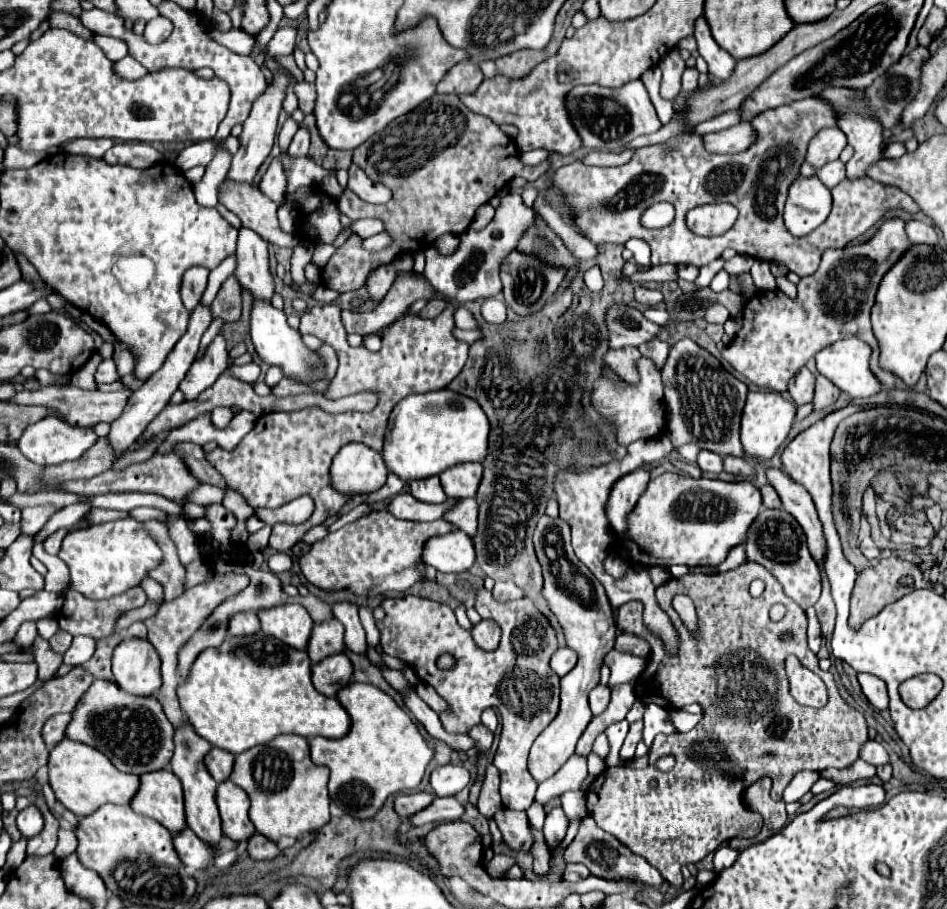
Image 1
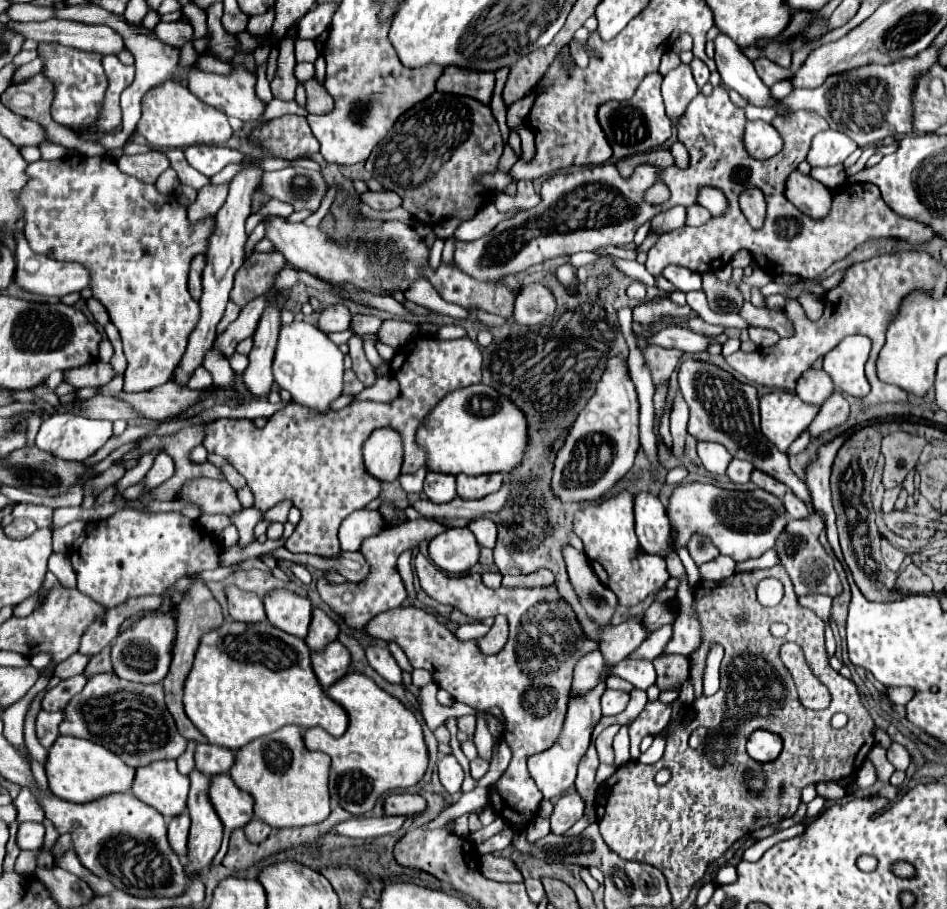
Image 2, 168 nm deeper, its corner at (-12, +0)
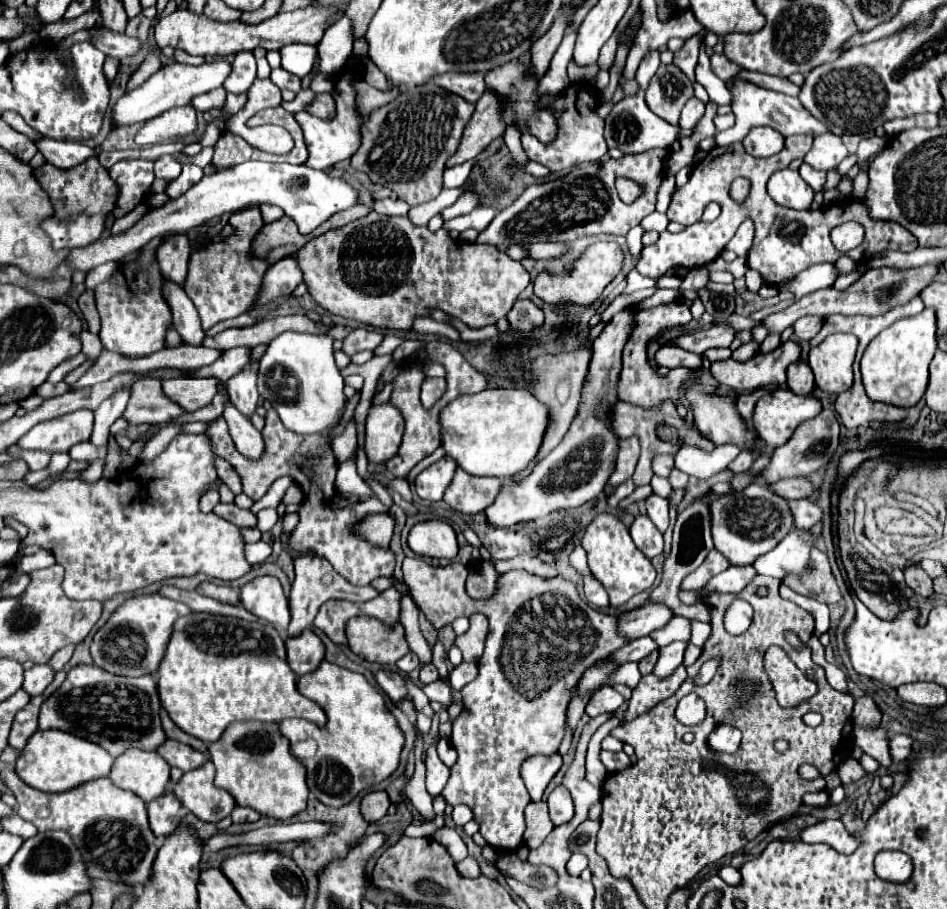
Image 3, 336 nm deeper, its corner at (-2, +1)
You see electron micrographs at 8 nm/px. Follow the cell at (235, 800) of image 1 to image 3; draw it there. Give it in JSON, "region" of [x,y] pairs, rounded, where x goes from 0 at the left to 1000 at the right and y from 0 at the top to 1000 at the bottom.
{"region":[[[216,838],[212,845],[195,849],[183,867],[191,884],[216,904],[231,904],[240,900],[248,889],[246,876],[229,867],[225,862],[225,856],[227,843],[225,838]]]}

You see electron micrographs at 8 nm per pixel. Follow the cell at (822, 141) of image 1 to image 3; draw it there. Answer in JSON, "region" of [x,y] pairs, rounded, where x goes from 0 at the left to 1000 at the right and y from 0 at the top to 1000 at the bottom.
{"region":[[[869,147],[861,152],[859,163],[850,172],[850,178],[861,187],[878,187],[894,172],[894,163],[890,161],[888,152],[882,147]]]}

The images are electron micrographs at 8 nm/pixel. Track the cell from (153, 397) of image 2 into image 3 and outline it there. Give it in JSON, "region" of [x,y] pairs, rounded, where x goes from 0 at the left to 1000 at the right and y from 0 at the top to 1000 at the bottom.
{"region":[[[183,416],[172,420],[172,431],[193,451],[206,453],[225,440],[229,422],[229,416]]]}

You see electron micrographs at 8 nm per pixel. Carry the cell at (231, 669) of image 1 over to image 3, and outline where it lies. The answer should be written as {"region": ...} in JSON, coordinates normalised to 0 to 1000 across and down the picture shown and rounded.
{"region":[[[202,673],[200,678],[191,678],[183,686],[178,711],[168,730],[166,763],[170,770],[170,779],[176,781],[178,790],[193,805],[214,816],[231,814],[233,805],[248,792],[297,794],[301,790],[322,790],[337,799],[343,796],[343,783],[333,772],[318,766],[314,759],[314,744],[303,730],[301,704],[293,697],[288,689],[259,684],[254,680],[225,678],[214,673]]]}

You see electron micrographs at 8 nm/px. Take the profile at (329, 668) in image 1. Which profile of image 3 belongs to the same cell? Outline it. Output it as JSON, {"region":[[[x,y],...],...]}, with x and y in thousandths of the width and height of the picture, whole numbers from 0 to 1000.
{"region":[[[322,693],[312,702],[301,702],[301,706],[303,706],[301,708],[303,728],[314,744],[320,744],[322,739],[324,741],[331,739],[343,722],[341,706],[328,693]]]}

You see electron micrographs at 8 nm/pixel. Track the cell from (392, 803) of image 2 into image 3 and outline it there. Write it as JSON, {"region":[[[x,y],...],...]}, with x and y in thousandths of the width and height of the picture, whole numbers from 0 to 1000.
{"region":[[[398,869],[398,871],[388,871],[381,880],[381,895],[385,898],[388,904],[398,904],[407,898],[409,889],[411,889],[411,878],[407,871]]]}

